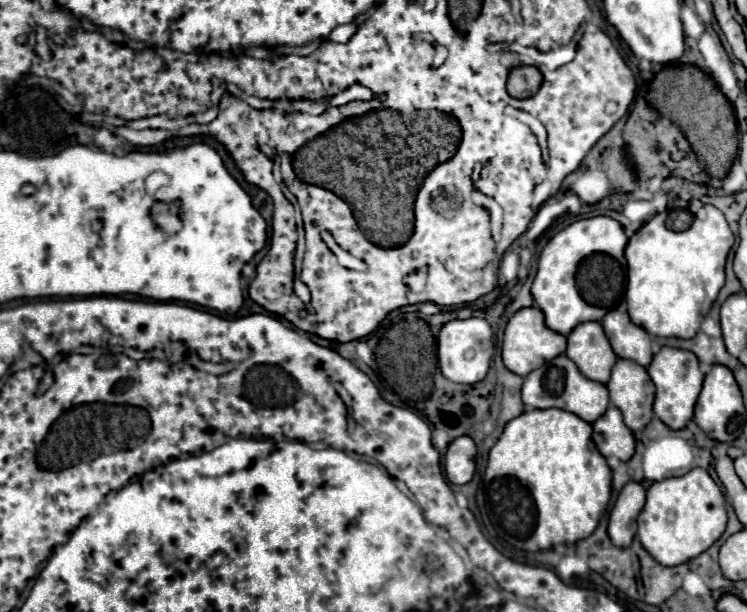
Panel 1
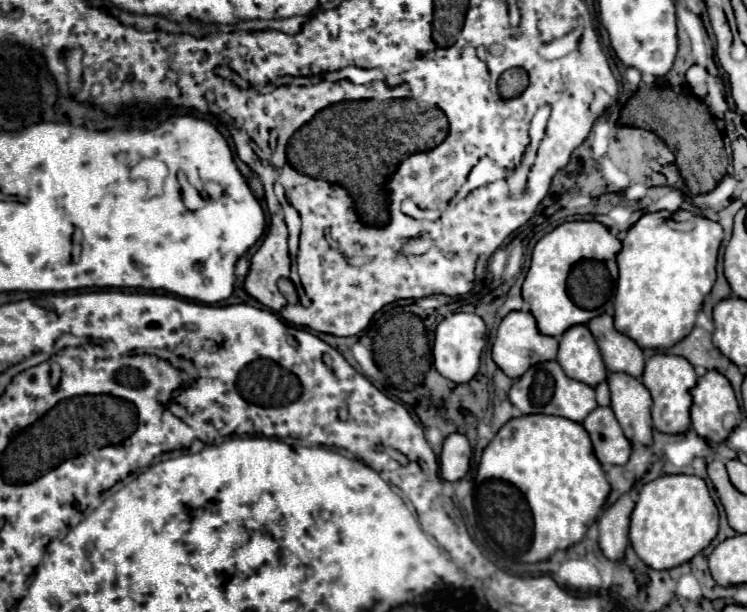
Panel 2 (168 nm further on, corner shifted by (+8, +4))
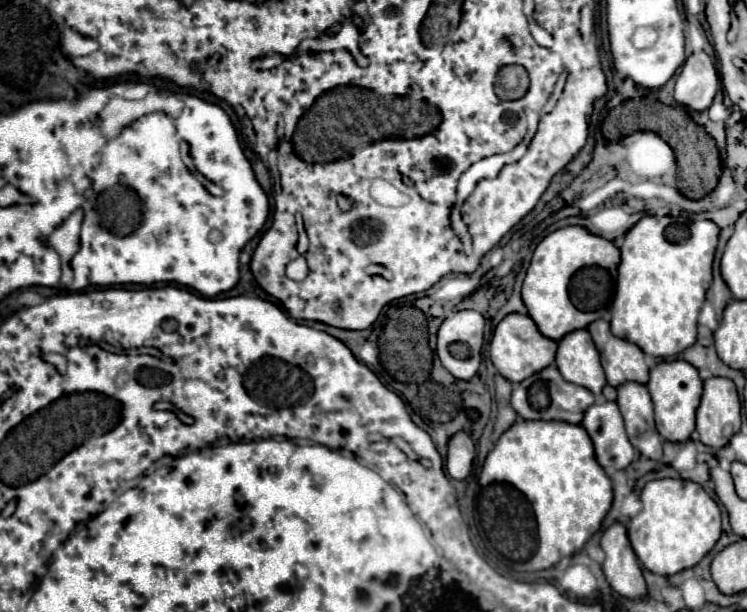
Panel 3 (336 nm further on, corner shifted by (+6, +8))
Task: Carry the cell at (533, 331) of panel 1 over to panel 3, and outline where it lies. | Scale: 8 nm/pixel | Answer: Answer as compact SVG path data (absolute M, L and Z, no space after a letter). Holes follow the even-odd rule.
M512 313L506 315L490 341L490 359L494 363L494 367L498 369L498 373L502 377L506 377L510 383L518 383L524 381L526 377L532 377L534 373L538 373L538 369L544 369L546 365L554 363L554 355L556 355L556 341L544 337L536 323L528 317L528 315L520 315L520 313Z

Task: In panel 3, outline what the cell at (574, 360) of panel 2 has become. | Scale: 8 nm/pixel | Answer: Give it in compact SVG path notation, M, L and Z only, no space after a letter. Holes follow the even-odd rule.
M586 329L568 333L558 341L556 367L566 381L590 389L596 399L602 397L606 375L602 373L598 351L594 349L594 341L590 341Z

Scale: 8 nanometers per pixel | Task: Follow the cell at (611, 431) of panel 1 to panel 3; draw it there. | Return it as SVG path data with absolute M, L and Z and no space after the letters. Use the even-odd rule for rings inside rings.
M594 403L590 409L586 409L582 427L588 431L594 443L596 459L604 469L626 469L632 463L634 447L626 437L616 403Z

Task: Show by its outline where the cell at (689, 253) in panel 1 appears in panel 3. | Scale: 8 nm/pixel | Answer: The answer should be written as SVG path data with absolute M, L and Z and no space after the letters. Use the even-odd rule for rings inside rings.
M642 217L624 237L622 261L618 267L616 297L612 303L610 329L638 345L646 355L672 357L696 343L696 317L712 283L712 259L718 243L718 225L712 221L690 221L688 217Z

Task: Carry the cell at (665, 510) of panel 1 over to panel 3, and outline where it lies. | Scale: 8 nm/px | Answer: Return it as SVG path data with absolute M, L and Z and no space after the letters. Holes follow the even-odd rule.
M654 479L642 489L642 509L628 523L628 537L640 563L656 575L676 575L694 567L720 539L720 509L694 481Z

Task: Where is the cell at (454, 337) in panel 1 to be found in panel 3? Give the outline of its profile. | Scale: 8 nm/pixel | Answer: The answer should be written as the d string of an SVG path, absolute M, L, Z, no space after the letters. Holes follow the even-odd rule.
M478 311L452 313L438 329L436 353L456 379L472 379L480 367L484 317Z

